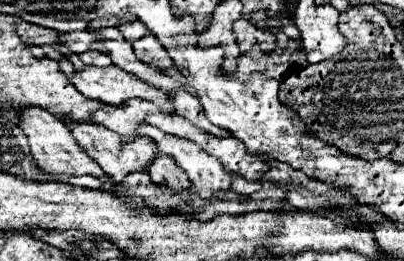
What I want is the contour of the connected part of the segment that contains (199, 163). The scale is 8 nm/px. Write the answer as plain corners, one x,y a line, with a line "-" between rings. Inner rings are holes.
147,122
139,124
139,134
153,138
161,152
171,154
177,160
201,198
213,198
213,192
231,188
231,176
227,170
223,170
223,164
217,158
211,158
195,142
181,136
165,134
163,130

